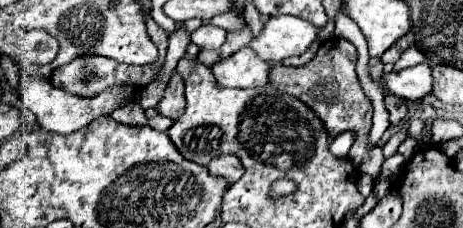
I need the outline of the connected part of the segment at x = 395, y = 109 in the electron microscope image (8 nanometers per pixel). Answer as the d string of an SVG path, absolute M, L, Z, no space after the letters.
M386 94L384 96L384 104L386 104L386 110L390 114L390 124L400 124L406 114L408 114L408 106L404 104L402 98L396 98L396 96L390 96Z

